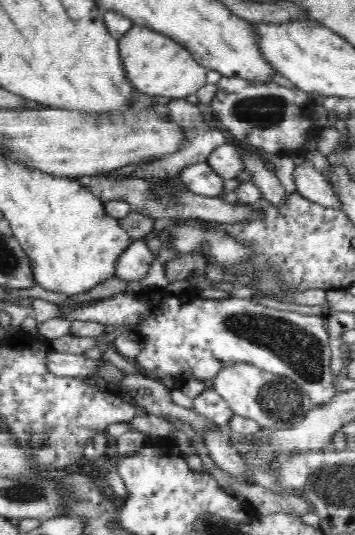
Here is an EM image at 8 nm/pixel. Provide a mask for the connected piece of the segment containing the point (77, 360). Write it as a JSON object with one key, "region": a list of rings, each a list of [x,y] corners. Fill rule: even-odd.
{"region":[[[54,351],[47,358],[47,369],[57,376],[87,377],[91,376],[91,374],[97,375],[97,368],[101,366],[101,361],[105,364],[105,361],[110,360],[108,356],[92,360],[91,358],[86,358],[84,354]]]}

